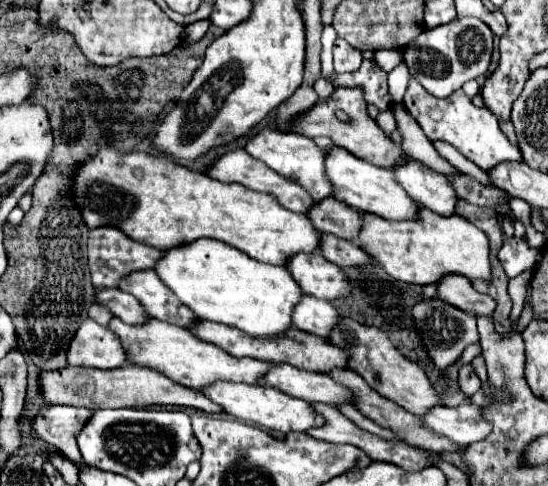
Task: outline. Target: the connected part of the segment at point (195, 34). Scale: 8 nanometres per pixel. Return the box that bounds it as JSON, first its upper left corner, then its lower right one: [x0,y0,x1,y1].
[185,20,209,44]

